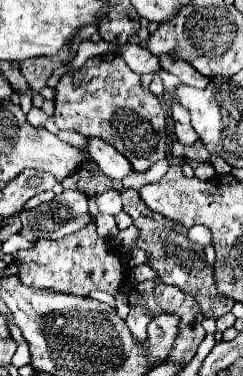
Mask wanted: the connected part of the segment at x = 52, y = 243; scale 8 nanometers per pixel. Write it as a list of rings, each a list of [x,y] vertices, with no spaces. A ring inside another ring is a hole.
[[[95,222],[61,240],[37,240],[31,250],[21,250],[17,258],[21,262],[19,280],[33,288],[77,296],[87,296],[91,290],[105,290],[109,294],[115,294],[125,280],[125,270],[113,244],[97,236]]]

